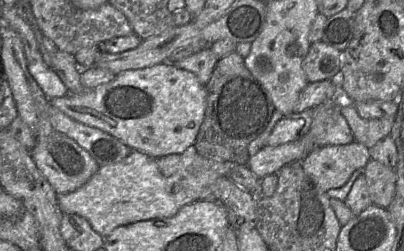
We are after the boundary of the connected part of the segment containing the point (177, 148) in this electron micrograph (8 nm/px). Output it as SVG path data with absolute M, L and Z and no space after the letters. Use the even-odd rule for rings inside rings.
M164 62L123 71L95 88L50 101L72 119L111 134L132 150L158 158L180 154L194 145L205 115L206 86L192 72Z

